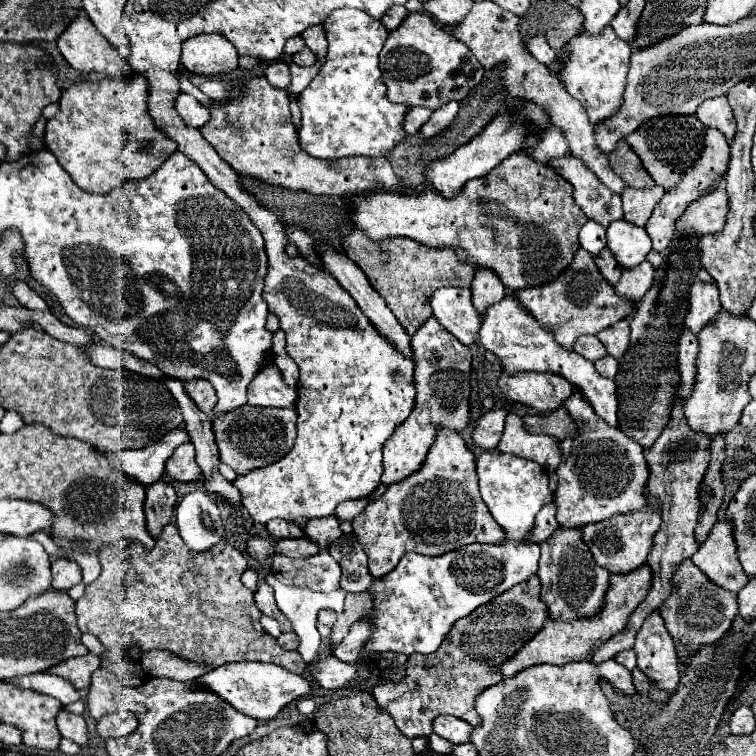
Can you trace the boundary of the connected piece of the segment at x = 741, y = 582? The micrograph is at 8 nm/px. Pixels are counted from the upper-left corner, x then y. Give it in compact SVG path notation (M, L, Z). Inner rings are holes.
M721 518L711 528L707 540L699 546L691 560L703 574L707 574L709 580L731 592L739 592L749 582L749 576L743 572L737 558L733 526L727 518Z

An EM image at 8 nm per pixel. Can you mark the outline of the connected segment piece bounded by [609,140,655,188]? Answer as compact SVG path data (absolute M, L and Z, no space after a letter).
M619 140L617 148L609 154L609 166L631 188L645 188L655 184L643 168L639 156L631 150L631 146L625 140Z

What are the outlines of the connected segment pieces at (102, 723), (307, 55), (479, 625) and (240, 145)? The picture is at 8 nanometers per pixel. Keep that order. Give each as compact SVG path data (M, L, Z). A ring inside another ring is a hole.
M115 712L97 722L97 732L103 740L127 736L137 728L137 716L133 712Z
M303 48L301 52L297 52L297 54L293 56L293 62L295 62L297 66L313 66L313 64L317 64L317 56L315 56L309 48Z
M533 574L523 584L499 594L491 602L479 606L469 616L457 620L437 652L427 656L409 656L407 676L401 680L381 678L373 688L373 696L381 708L385 708L405 736L429 736L431 724L439 714L457 716L471 726L481 724L481 716L475 712L475 698L489 686L499 684L503 674L495 674L497 668L513 658L525 642L529 642L549 618L547 606L539 598L539 576Z
M267 78L231 80L231 86L239 90L239 96L211 100L211 120L199 130L237 174L253 176L271 186L275 184L289 190L305 190L325 196L401 188L401 180L395 176L389 160L385 158L353 156L341 160L317 160L309 156L297 140L297 130L289 110L289 94L271 86Z

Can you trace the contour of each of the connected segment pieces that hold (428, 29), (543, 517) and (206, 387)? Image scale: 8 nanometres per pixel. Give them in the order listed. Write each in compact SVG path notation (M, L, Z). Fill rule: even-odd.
M423 12L409 14L403 24L389 34L379 54L379 68L391 102L409 108L423 106L429 110L437 110L451 100L461 102L483 78L483 66L475 60L471 50L451 38L447 30Z
M549 502L545 504L541 510L539 510L539 516L535 520L535 528L533 528L533 536L535 536L535 542L543 542L551 536L551 532L559 526L557 518L555 518L555 512L557 512L557 506L555 502Z
M197 378L197 380L185 382L185 388L187 388L187 394L199 406L199 410L203 410L205 414L211 416L213 406L217 404L217 396L215 396L215 390L213 390L211 382L209 380L203 380L203 378Z

